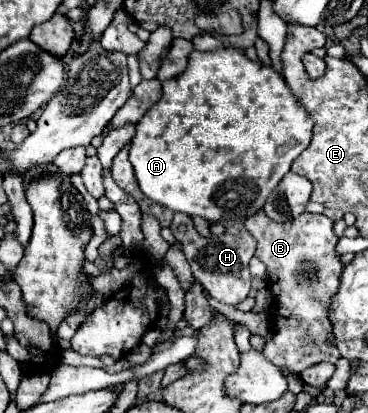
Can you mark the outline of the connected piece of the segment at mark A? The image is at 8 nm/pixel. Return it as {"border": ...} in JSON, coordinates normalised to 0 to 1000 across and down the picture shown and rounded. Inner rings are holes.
{"border":[[[625,111],[587,126],[533,121],[516,136],[511,169],[462,199],[440,199],[440,218],[435,247],[370,300],[353,392],[391,475],[467,513],[543,523],[571,542],[668,533],[723,494],[728,470],[842,344],[853,295],[810,257],[772,189],[739,160],[674,145],[658,121]]]}

